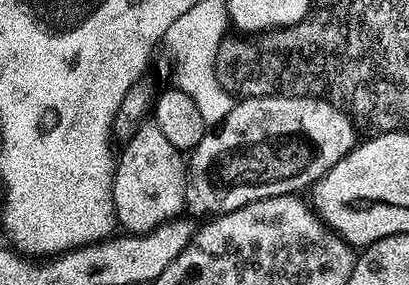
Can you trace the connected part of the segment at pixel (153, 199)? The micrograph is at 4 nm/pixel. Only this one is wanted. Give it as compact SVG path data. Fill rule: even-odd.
M146 120L137 127L135 136L120 147L113 168L113 213L118 227L130 234L145 234L154 226L178 217L184 203L187 162L182 151L167 141L157 123Z

